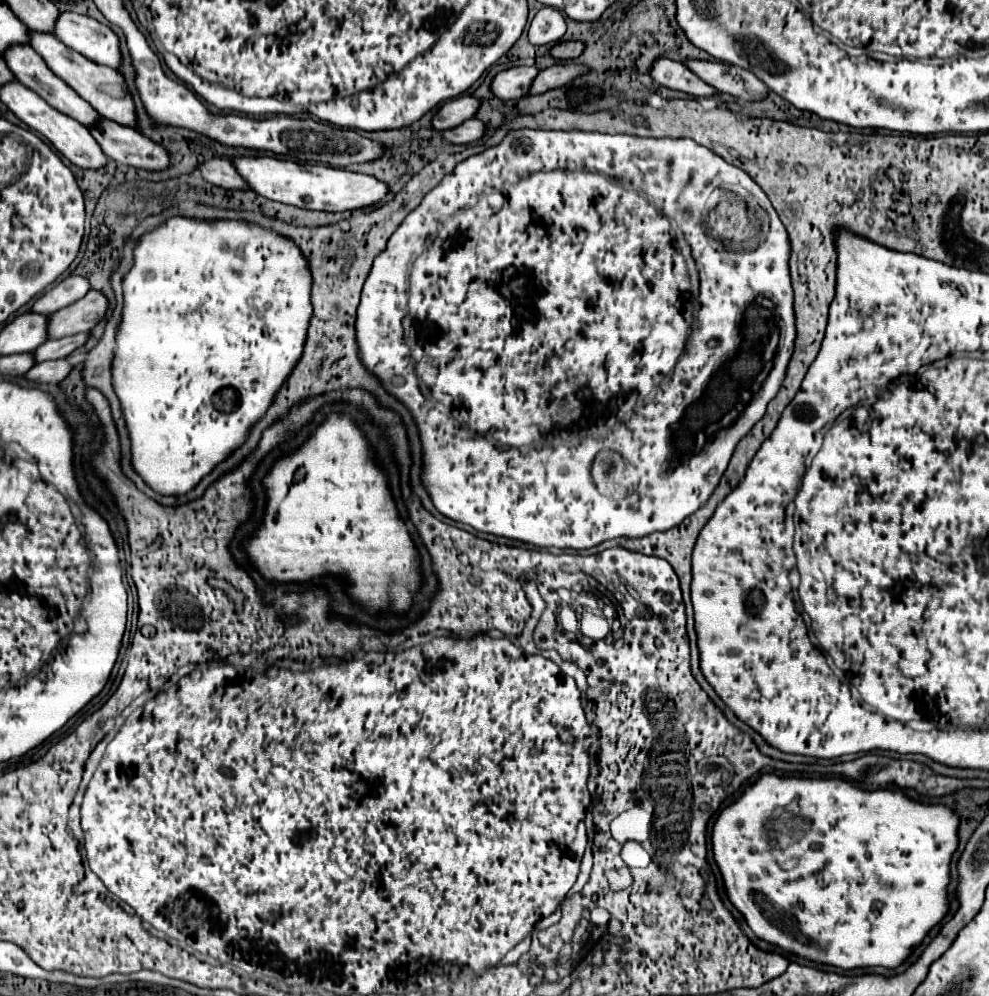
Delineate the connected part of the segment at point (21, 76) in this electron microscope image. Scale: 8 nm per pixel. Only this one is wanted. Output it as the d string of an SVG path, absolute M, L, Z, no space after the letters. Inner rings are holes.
M13 45L13 49L9 49L9 53L3 53L3 59L9 65L11 73L17 77L17 81L21 81L25 87L33 89L37 95L41 95L51 107L77 119L83 125L93 125L93 121L97 121L97 117L99 117L97 111L87 101L83 101L65 81L61 81L29 45Z

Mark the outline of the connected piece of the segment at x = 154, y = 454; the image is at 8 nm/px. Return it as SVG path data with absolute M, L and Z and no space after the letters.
M173 215L157 229L143 233L133 247L133 265L123 275L121 281L124 308L123 323L119 323L116 344L117 350L112 362L112 382L118 396L131 437L131 465L141 475L141 479L159 495L185 495L195 489L205 475L209 475L221 461L225 461L235 449L239 449L251 427L265 417L273 397L285 385L293 365L301 359L301 349L305 347L305 333L309 329L309 317L313 315L311 305L311 271L309 259L301 253L301 247L273 229L265 229L259 223L247 223L243 219L199 219Z

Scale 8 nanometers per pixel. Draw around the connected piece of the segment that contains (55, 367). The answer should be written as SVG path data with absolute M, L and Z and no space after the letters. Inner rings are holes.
M57 359L57 361L35 363L33 369L29 369L29 373L25 373L23 377L33 383L59 383L61 379L65 379L69 371L71 365L65 359Z

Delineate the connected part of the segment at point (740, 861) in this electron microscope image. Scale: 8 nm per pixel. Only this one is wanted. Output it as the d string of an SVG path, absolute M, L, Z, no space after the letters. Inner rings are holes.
M774 772L762 773L761 779L757 783L753 783L751 787L747 787L745 791L747 791L745 799L739 797L723 810L723 815L719 815L719 819L715 821L715 827L713 827L711 841L713 841L715 861L723 873L727 895L731 899L731 903L745 915L747 925L751 927L751 931L757 937L761 937L789 953L807 957L817 963L835 965L845 971L857 969L857 967L889 967L889 969L893 969L893 967L901 965L907 959L907 955L911 953L911 949L923 941L923 937L929 933L929 929L945 917L949 861L951 861L953 851L957 849L957 825L959 825L959 817L951 809L947 809L943 805L921 805L917 801L907 799L899 791L863 791L863 789L853 787L845 779L795 779L794 776L785 776L785 779L781 779ZM791 805L795 805L799 809L799 813L811 822L802 825L805 835L799 839L799 842L784 849L771 849L767 823L775 817L777 809L783 809L783 813L787 815ZM791 859L795 859L797 865L795 867L789 865L789 869L781 869L781 865Z

